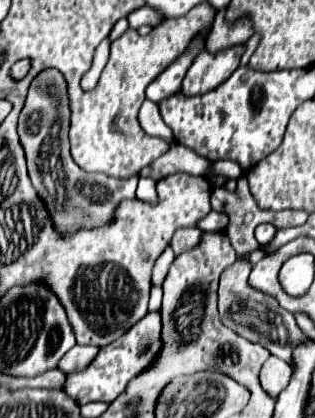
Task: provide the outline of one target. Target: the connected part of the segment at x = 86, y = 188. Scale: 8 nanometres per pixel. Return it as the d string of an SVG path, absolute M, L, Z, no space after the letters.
M55 70L41 72L33 80L33 94L27 96L25 108L21 110L19 138L21 138L21 146L25 150L25 156L27 156L29 178L33 182L37 194L41 196L41 200L47 204L47 210L49 210L51 218L55 220L55 228L59 228L61 232L73 232L75 228L95 228L97 224L107 224L115 212L115 206L125 198L135 198L135 188L137 188L135 178L129 178L129 180L107 178L103 174L85 172L73 162L73 158L69 154L69 138L67 138L69 116L71 116L71 112L69 112L69 104L67 104L67 90L65 90L63 76L59 76L59 72L55 72Z

